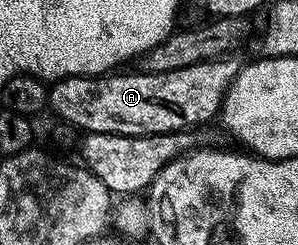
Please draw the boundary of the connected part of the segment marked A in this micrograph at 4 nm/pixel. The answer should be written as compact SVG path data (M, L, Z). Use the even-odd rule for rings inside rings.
M220 59L217 61L202 61L199 65L190 65L189 67L181 67L181 71L165 71L164 73L140 73L132 71L132 73L123 73L127 71L115 71L110 75L100 75L98 77L62 77L60 81L54 82L47 90L47 103L50 112L55 112L61 120L65 121L68 126L74 127L76 130L83 129L84 134L88 133L108 133L109 135L125 135L126 137L148 137L149 135L157 135L158 133L181 133L184 131L194 130L195 125L203 125L206 121L211 121L220 116L223 108L223 100L231 82L238 75L241 65L240 62L231 61L235 59Z

